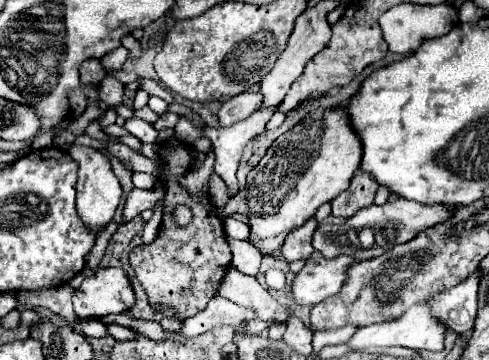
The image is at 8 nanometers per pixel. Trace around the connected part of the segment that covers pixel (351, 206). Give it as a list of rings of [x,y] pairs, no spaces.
[[[358,170],[350,182],[350,188],[344,190],[340,196],[336,196],[330,202],[332,214],[342,216],[342,218],[354,216],[358,210],[362,210],[374,202],[376,190],[378,190],[376,178],[372,174]]]

